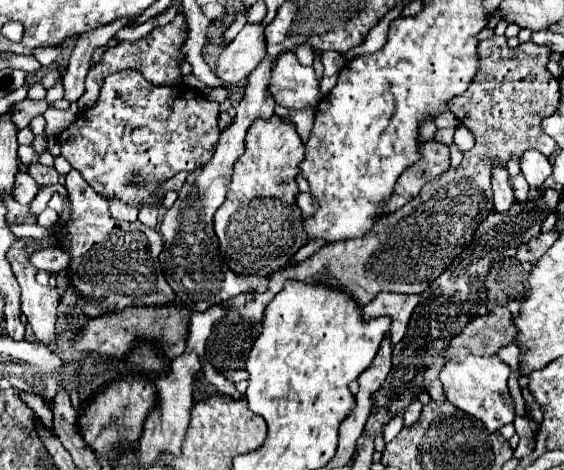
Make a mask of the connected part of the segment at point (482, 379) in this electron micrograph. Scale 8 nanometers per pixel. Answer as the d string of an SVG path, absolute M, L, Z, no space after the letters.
M467 355L463 361L447 361L439 373L439 381L445 391L445 399L453 403L457 409L481 419L489 431L499 431L503 425L513 423L516 414L514 401L507 389L509 365L503 363L497 355L479 357Z

